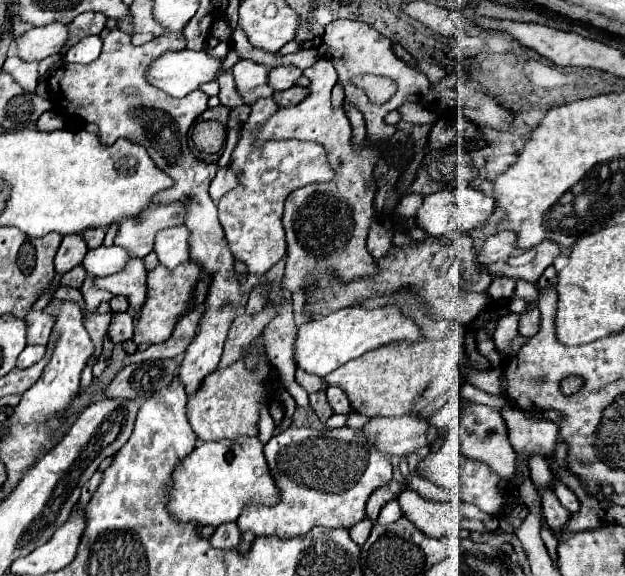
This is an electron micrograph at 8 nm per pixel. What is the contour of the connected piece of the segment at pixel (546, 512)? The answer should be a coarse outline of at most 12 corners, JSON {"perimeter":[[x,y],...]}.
{"perimeter":[[547,486],[539,488],[543,516],[553,532],[569,520],[569,512]]}

